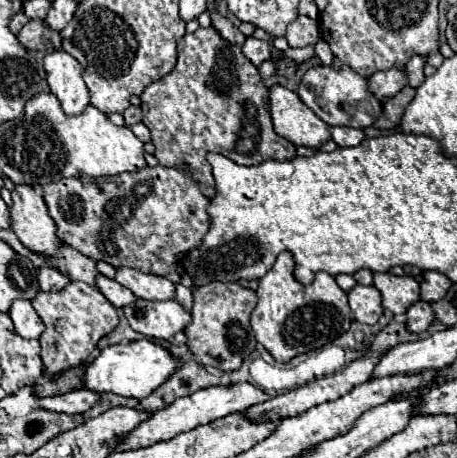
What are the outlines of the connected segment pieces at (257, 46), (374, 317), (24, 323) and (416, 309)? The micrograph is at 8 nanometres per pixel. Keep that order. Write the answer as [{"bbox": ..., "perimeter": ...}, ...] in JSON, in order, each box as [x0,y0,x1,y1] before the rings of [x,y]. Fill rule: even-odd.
[{"bbox":[243,37,271,67],"perimeter":[[[247,37],[245,45],[243,45],[243,53],[253,65],[259,67],[263,61],[267,61],[271,57],[271,43],[255,39],[255,37]]]},{"bbox":[349,285,383,325],"perimeter":[[[355,285],[349,291],[349,305],[351,305],[351,311],[355,315],[355,321],[359,321],[359,323],[373,325],[383,315],[381,293],[373,285],[369,285],[369,287]]]},{"bbox":[9,299,45,339],"perimeter":[[[15,299],[9,309],[9,317],[13,319],[15,333],[21,335],[23,339],[39,339],[39,335],[45,329],[45,325],[41,323],[39,315],[35,313],[31,301],[27,301],[27,299]]]},{"bbox":[407,299,435,333],"perimeter":[[[423,299],[413,303],[407,311],[407,325],[409,325],[409,331],[413,331],[413,333],[425,331],[433,321],[435,321],[435,313],[431,309],[431,303],[427,303]]]}]

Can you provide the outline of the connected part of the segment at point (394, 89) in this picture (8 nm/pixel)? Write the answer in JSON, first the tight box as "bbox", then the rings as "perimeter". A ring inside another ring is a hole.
{"bbox":[369,67,409,101],"perimeter":[[[391,67],[385,71],[377,71],[369,77],[369,89],[381,101],[387,101],[393,95],[397,95],[407,83],[409,83],[409,77],[405,73],[405,67]]]}

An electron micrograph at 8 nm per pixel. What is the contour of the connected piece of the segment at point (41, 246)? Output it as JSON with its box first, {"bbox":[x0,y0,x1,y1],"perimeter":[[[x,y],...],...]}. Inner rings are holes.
{"bbox":[11,185,61,255],"perimeter":[[[15,185],[11,195],[11,229],[17,233],[19,241],[31,251],[53,255],[61,241],[55,235],[57,227],[49,217],[45,199],[35,193],[31,185]]]}

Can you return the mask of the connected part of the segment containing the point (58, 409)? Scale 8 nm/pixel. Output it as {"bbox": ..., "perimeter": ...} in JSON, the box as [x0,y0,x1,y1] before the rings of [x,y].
{"bbox":[37,389,99,413],"perimeter":[[[77,389],[65,395],[55,397],[37,397],[37,403],[41,409],[55,411],[55,413],[85,413],[99,401],[99,393],[89,389]]]}

